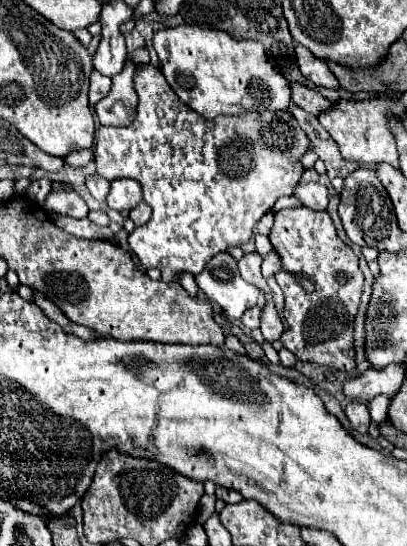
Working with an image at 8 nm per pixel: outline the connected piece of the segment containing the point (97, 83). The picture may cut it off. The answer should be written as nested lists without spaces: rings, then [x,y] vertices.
[[[93,72],[91,88],[89,88],[89,102],[97,104],[101,98],[105,98],[109,94],[109,88],[111,88],[111,78],[107,78],[99,72]]]

